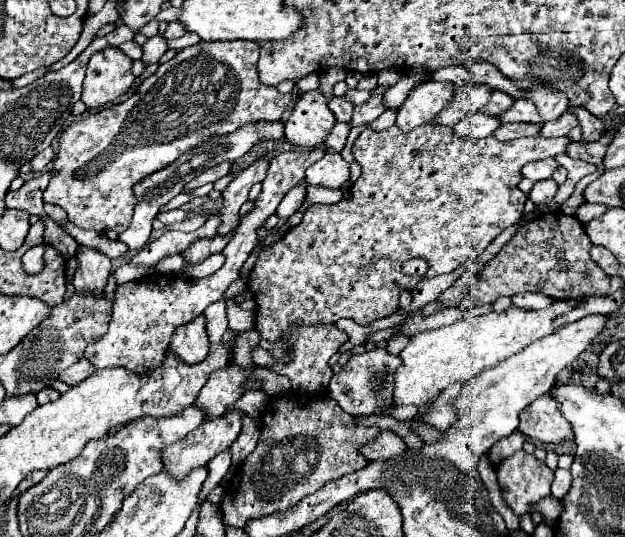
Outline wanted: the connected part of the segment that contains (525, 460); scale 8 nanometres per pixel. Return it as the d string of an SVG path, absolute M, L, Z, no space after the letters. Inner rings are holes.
M524 451L514 453L510 459L496 467L500 487L504 489L504 501L514 509L516 515L528 511L528 505L548 497L554 471L534 455Z

